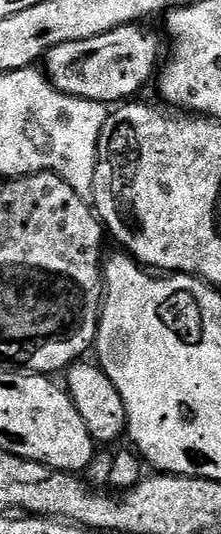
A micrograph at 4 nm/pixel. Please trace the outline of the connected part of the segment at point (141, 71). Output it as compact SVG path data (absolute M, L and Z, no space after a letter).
M139 23L124 24L98 38L54 46L46 57L48 79L62 94L77 96L82 100L93 100L109 106L131 101L135 92L142 91L151 80L153 83L161 63L159 38L140 27L144 26Z

